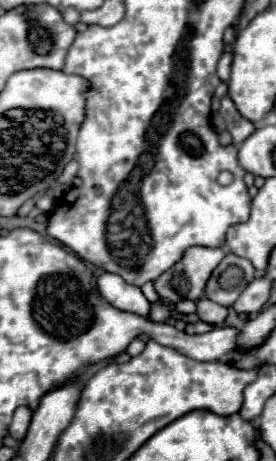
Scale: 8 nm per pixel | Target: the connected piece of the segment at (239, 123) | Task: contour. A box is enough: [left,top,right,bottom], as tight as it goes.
[220,96,254,144]

